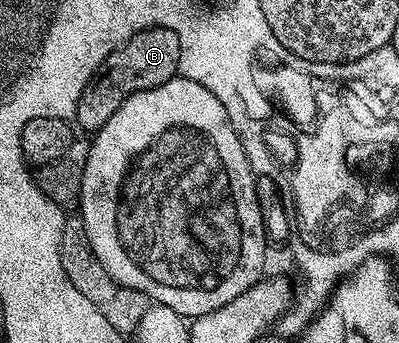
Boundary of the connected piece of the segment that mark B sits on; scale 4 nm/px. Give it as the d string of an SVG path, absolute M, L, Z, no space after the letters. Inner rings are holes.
M151 26L132 38L128 38L122 46L116 46L111 53L98 63L95 75L87 80L79 91L74 121L79 122L83 130L98 132L102 126L121 108L121 104L129 96L142 90L157 88L180 73L179 59L183 53L177 40L177 32L164 26Z

